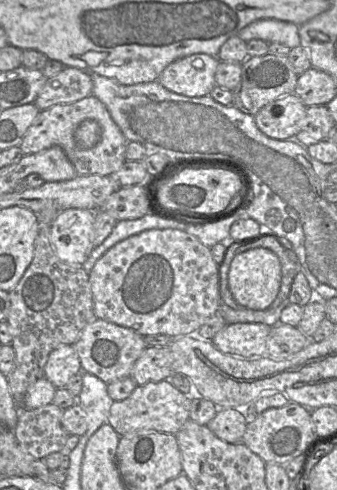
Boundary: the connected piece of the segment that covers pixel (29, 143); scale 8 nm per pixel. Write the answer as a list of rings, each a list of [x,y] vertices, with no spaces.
[[[90,95],[70,104],[58,104],[40,111],[19,147],[23,155],[29,155],[58,146],[78,175],[110,175],[125,163],[128,143],[106,106],[97,97]]]

